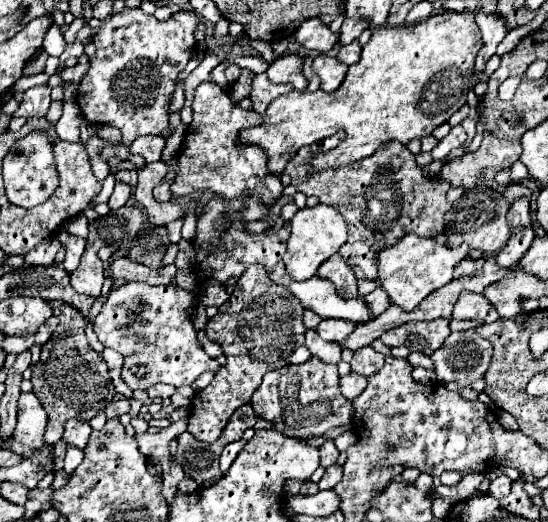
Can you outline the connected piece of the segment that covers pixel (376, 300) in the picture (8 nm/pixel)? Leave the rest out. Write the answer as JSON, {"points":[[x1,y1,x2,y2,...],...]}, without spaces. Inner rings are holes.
{"points":[[376,288,372,294,362,296,362,298,364,298,364,302,372,308,372,312,376,312,376,316,390,306,390,298,388,298,388,294,386,294,382,288]]}

